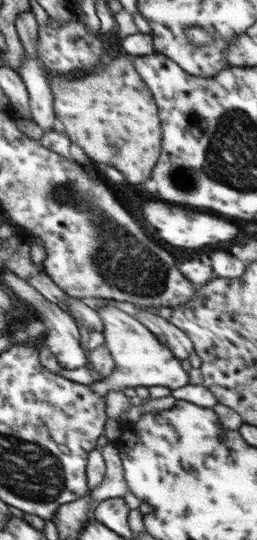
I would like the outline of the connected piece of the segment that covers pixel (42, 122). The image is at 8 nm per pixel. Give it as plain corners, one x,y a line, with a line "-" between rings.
24,53
17,74
27,88
32,118
43,131
53,129
56,118
53,108
53,93
45,72
38,66
36,60
33,60
28,53

